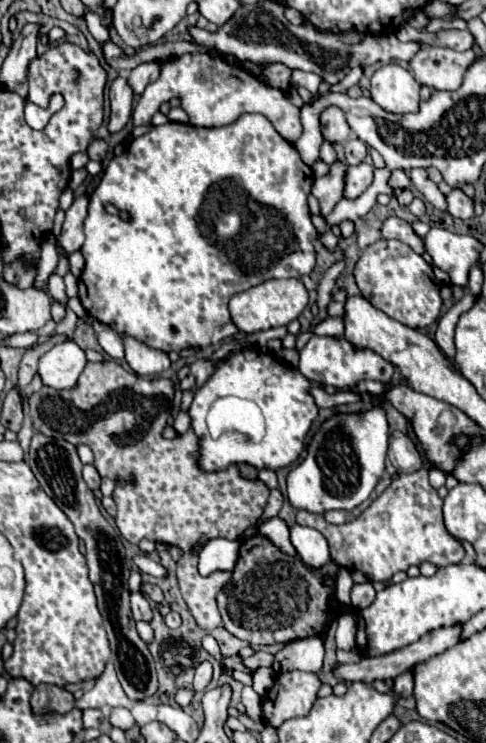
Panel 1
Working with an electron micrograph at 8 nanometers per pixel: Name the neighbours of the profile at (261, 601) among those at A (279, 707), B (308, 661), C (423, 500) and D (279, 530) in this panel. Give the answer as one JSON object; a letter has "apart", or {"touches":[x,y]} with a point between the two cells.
{"A":"apart","B":{"touches":[304,638]},"C":{"touches":[335,563]},"D":{"touches":[276,546]}}

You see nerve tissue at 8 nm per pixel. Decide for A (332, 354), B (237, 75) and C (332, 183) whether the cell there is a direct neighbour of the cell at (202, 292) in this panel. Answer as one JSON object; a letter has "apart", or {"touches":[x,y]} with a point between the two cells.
{"A":"apart","B":{"touches":[239,118]},"C":{"touches":[312,184]}}

